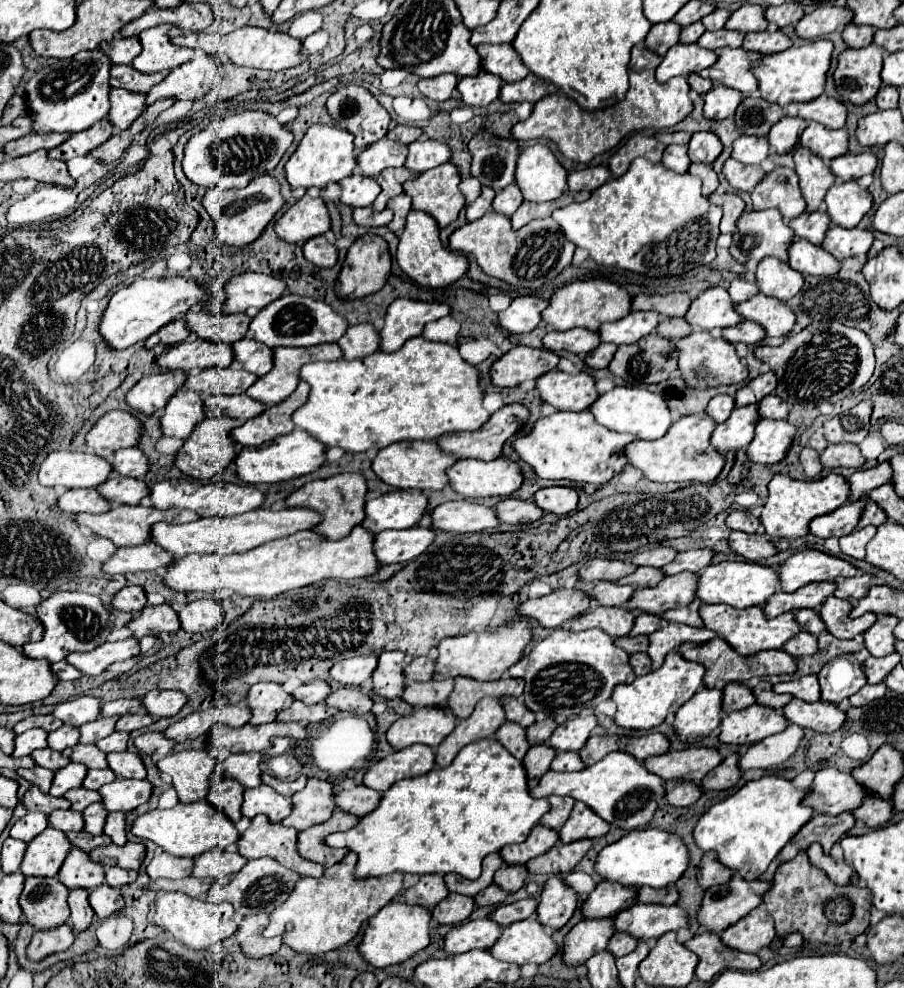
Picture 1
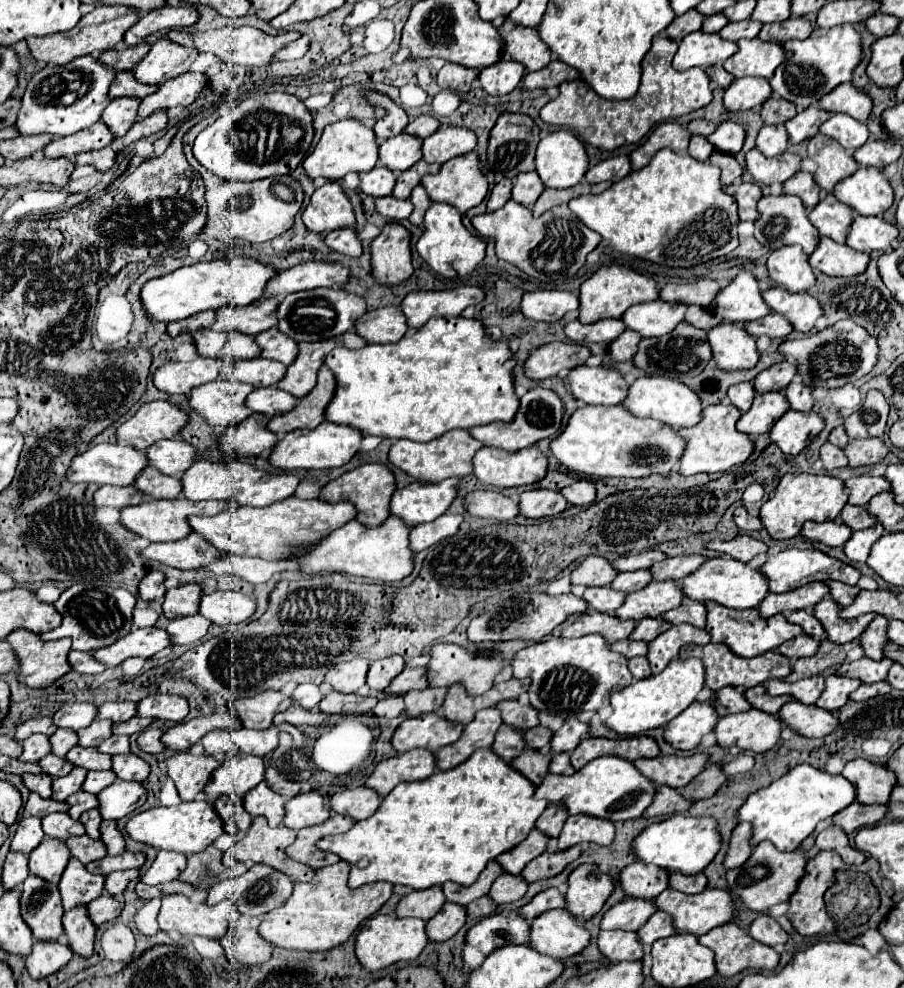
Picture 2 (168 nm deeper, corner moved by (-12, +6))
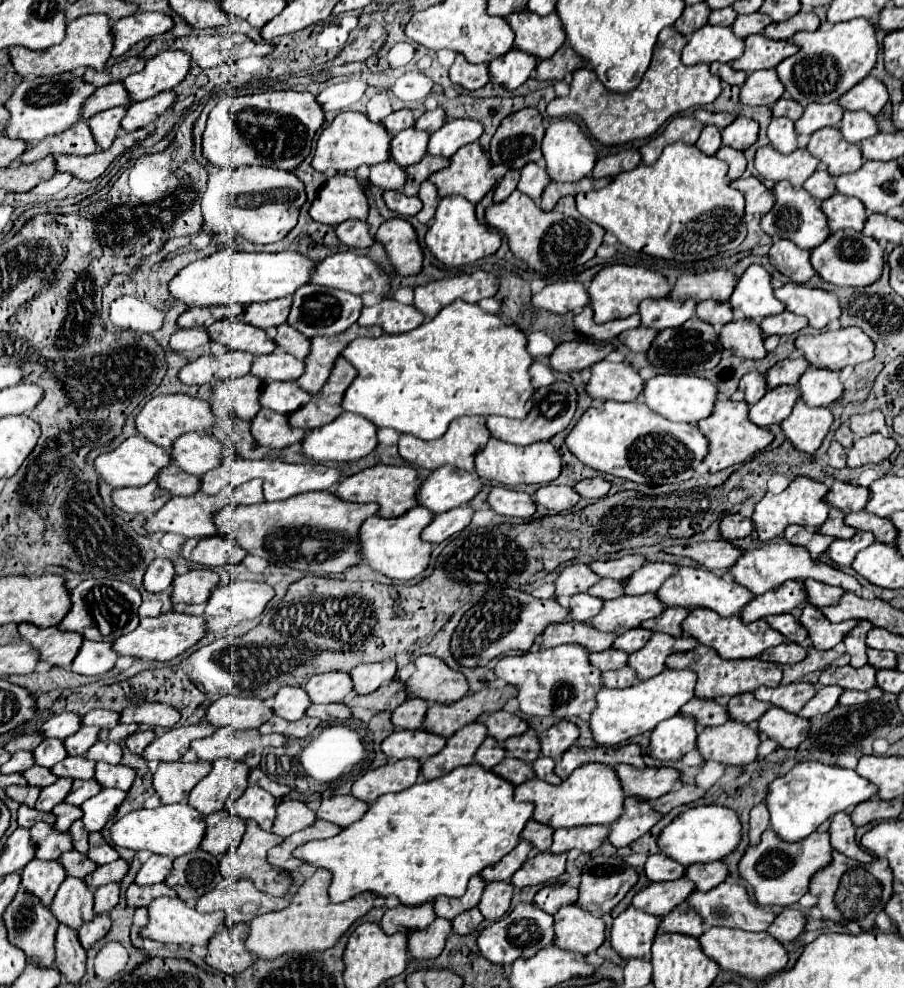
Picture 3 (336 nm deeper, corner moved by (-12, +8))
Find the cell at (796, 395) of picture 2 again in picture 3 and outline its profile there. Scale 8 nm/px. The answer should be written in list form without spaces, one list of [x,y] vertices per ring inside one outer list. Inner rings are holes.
[[[807,369],[799,379],[801,399],[809,407],[823,407],[837,401],[843,393],[843,383],[839,381],[839,371]]]

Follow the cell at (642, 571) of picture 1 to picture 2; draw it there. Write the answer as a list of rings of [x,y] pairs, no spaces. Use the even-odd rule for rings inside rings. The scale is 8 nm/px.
[[[641,569],[641,571],[631,571],[631,573],[619,573],[611,587],[617,589],[617,591],[625,591],[625,593],[631,593],[631,591],[637,591],[645,585],[649,585],[653,581],[653,575],[649,569]]]

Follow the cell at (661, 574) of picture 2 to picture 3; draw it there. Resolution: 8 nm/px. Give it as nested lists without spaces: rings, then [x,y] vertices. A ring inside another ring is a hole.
[[[645,563],[637,573],[625,579],[625,595],[655,593],[661,587],[661,583],[675,571],[677,567],[669,563]]]

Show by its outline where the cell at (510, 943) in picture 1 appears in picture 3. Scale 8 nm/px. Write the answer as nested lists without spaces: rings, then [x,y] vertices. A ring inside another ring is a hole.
[[[579,905],[561,907],[555,913],[555,945],[587,955],[605,941],[605,921]]]

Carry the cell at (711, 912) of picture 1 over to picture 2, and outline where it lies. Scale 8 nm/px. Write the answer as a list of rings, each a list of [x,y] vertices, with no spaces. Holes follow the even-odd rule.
[[[763,841],[753,849],[753,865],[745,863],[741,869],[727,871],[727,891],[735,895],[741,903],[745,903],[751,911],[767,911],[771,905],[783,903],[789,899],[789,895],[795,891],[799,879],[803,877],[807,853],[803,851],[791,851],[781,853],[769,845],[769,841]]]

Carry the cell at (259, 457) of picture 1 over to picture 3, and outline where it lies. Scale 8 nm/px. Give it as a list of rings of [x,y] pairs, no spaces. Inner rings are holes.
[[[341,413],[335,421],[309,431],[303,439],[303,455],[311,461],[357,461],[377,447],[377,427],[361,415]]]

